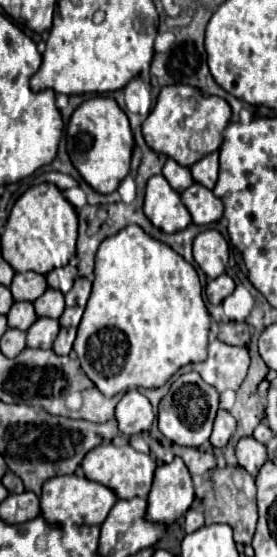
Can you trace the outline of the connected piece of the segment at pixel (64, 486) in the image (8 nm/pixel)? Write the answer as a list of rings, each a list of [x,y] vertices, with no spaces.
[[[69,474],[69,476],[55,476],[49,478],[43,484],[43,494],[41,494],[41,512],[45,520],[55,522],[55,524],[103,524],[111,508],[115,506],[117,496],[111,488],[93,482],[85,476]]]

